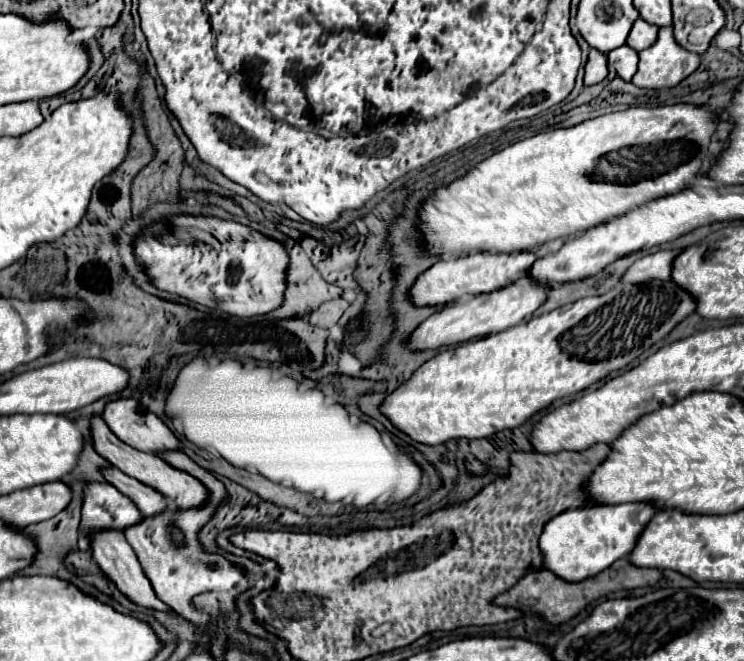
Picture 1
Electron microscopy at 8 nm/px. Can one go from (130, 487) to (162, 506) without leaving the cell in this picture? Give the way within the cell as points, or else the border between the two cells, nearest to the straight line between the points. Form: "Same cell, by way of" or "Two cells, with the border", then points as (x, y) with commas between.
Same cell, by way of (146, 500)

